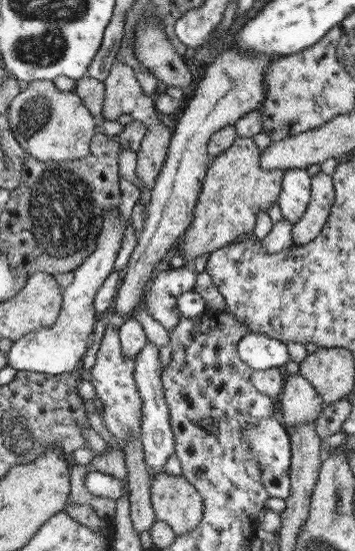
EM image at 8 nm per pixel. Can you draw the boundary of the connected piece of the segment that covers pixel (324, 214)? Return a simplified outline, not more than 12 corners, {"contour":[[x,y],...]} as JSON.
{"contour":[[330,175],[310,177],[310,203],[290,229],[292,245],[322,231],[334,203]]}

